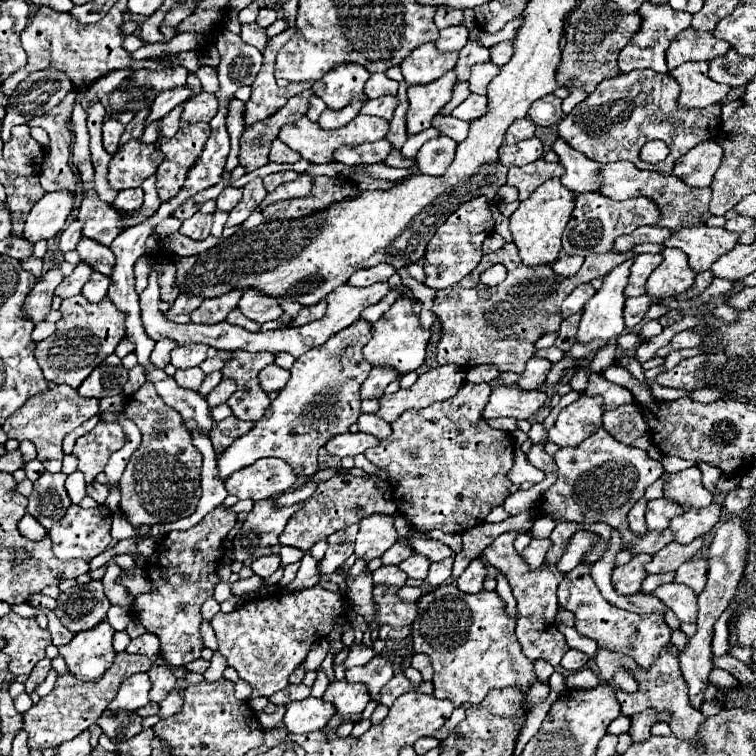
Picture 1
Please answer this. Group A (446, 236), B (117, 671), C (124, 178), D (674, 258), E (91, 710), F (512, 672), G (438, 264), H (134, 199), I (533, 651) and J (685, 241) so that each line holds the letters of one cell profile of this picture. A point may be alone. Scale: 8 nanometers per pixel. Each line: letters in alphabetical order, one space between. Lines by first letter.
A G
B E
C
D
F
H
I
J

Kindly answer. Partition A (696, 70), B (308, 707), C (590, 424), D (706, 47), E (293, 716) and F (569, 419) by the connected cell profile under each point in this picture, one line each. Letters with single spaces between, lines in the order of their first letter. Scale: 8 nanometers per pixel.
A
B E
C F
D

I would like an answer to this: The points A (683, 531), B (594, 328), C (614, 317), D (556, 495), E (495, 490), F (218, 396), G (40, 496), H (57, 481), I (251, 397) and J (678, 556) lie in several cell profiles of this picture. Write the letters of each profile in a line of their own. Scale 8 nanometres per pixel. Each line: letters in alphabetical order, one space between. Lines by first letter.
A
B C
D
E
F
G H
I
J

